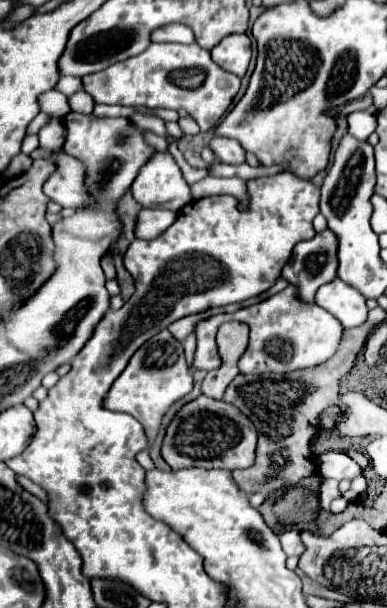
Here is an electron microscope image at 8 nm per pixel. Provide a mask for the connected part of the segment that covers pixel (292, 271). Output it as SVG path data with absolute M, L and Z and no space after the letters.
M330 229L316 233L310 241L300 241L290 261L282 269L282 277L296 287L296 295L304 303L314 303L316 289L336 279L336 235Z

